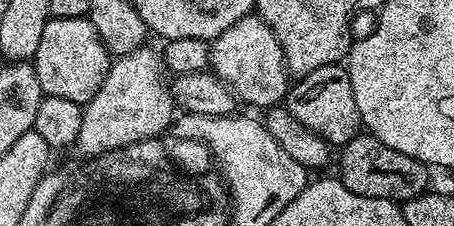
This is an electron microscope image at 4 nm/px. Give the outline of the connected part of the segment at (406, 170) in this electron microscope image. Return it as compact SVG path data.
M370 133L357 134L349 142L342 144L340 151L343 152L340 155L338 152L337 155L337 163L339 159L337 178L345 185L345 189L349 189L353 193L361 193L361 197L392 199L394 203L402 205L405 201L409 201L428 190L430 183L427 182L430 181L432 172L427 164L417 161L405 153L397 153L397 149L389 149L389 145L385 145L385 141L377 141L375 135Z

